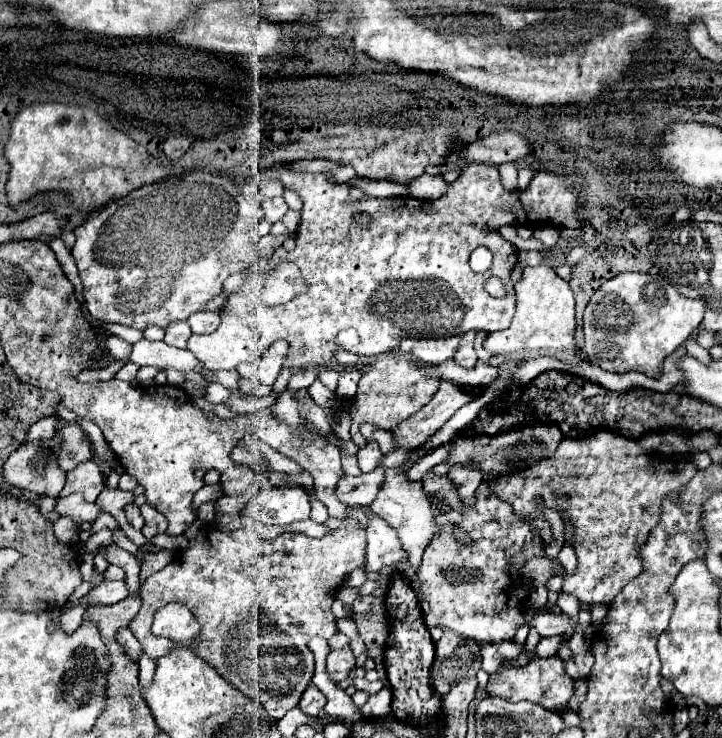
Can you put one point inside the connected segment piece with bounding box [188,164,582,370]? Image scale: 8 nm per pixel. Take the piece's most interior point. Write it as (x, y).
(405, 274)

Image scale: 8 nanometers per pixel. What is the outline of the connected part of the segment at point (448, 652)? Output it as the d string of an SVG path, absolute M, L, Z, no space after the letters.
M444 630L444 636L436 642L436 658L430 668L430 686L438 696L444 696L452 686L474 678L480 668L480 644L470 642L456 632Z

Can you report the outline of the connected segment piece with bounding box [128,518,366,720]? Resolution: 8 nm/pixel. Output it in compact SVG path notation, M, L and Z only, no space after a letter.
M346 518L342 522L340 528L336 530L330 530L330 534L322 536L322 538L310 538L310 536L304 536L304 534L294 534L294 532L284 532L280 534L280 538L274 538L274 540L260 540L256 534L250 534L246 528L240 528L240 530L232 530L232 532L222 532L218 530L216 526L206 526L204 530L200 530L188 544L186 550L182 550L174 562L170 562L170 566L162 568L160 572L154 572L150 578L144 580L142 584L142 606L140 606L140 612L138 616L132 618L132 622L128 624L128 628L132 630L132 634L136 636L136 640L142 644L142 652L152 658L152 660L158 660L166 654L170 654L174 650L174 640L168 640L168 638L158 638L150 632L150 626L152 626L152 620L154 620L154 612L158 608L162 608L164 604L170 604L170 602L180 602L184 604L192 614L194 618L198 620L200 624L200 634L192 640L190 648L202 658L206 660L222 678L226 678L234 688L238 688L242 694L254 698L258 704L264 706L264 710L268 712L268 716L272 720L280 720L290 708L294 708L298 702L300 702L300 696L304 694L304 690L308 688L312 676L314 676L314 654L310 652L308 648L308 642L314 638L314 636L322 636L322 638L332 638L338 628L336 628L336 616L332 614L332 602L334 602L334 592L338 586L342 586L344 578L354 570L358 568L358 564L364 562L364 556L366 556L366 536L364 536L364 528L360 528L358 520L356 518Z

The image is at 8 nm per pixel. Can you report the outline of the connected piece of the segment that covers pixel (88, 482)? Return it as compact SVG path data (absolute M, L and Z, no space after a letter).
M88 460L88 462L78 464L66 476L66 486L60 496L80 492L80 494L88 496L88 502L96 502L96 498L104 490L104 486L106 486L106 476L104 476L102 468L94 460Z

